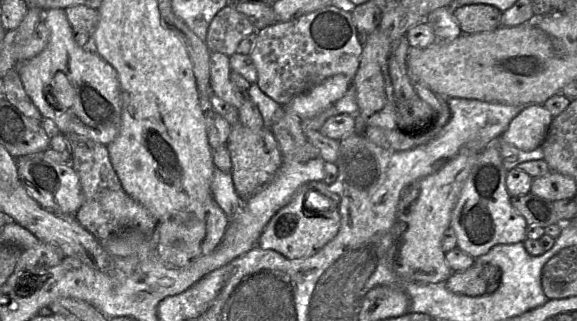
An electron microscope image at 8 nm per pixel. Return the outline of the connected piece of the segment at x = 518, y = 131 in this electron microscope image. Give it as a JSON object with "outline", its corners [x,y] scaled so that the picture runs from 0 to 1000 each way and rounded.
{"outline":[[[913,327],[884,380],[872,433],[898,464],[922,470],[943,442],[957,371],[941,327]]]}

